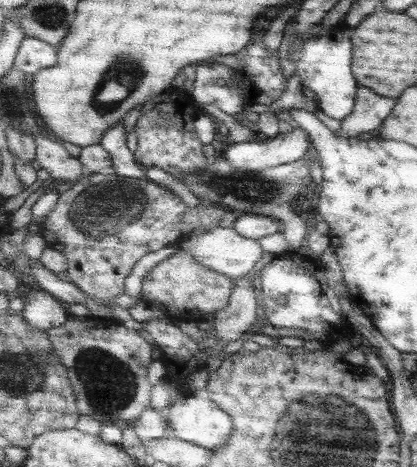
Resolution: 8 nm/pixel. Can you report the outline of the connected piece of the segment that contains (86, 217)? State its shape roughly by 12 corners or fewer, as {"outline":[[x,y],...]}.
{"outline":[[95,173],[40,228],[64,277],[143,332],[126,308],[137,262],[231,210]]}

